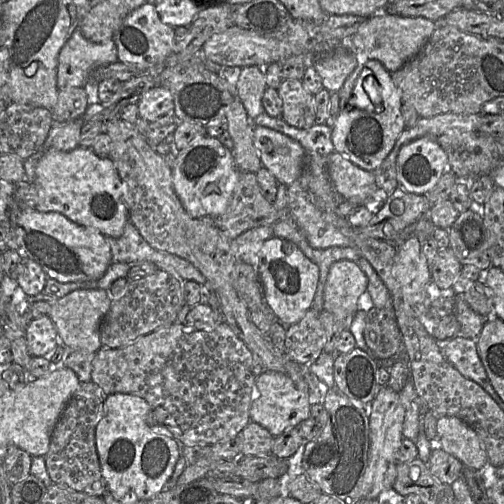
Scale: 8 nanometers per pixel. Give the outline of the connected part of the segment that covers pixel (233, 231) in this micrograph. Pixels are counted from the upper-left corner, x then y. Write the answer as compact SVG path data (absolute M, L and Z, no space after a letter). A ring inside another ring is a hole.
M239 172L239 179L233 191L233 196L226 211L213 218L216 226L233 240L244 232L261 227L272 226L279 219L279 212L274 203L269 203L264 197L255 173Z

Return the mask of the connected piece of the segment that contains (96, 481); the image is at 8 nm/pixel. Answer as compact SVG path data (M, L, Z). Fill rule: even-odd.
M82 382L67 402L54 427L49 450L45 455L47 472L53 484L64 485L77 492L96 497L103 497L107 493L95 445L95 429L106 396L94 382Z

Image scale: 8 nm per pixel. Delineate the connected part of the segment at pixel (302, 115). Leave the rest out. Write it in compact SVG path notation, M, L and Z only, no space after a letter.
M284 79L278 88L282 101L282 119L297 129L316 123L315 95L302 84L301 79Z

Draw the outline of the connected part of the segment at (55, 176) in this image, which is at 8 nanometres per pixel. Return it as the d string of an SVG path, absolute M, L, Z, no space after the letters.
M80 145L71 151L44 149L34 180L16 184L14 197L20 209L58 212L81 226L98 230L104 237L119 238L129 220L129 186L119 177L114 163Z

